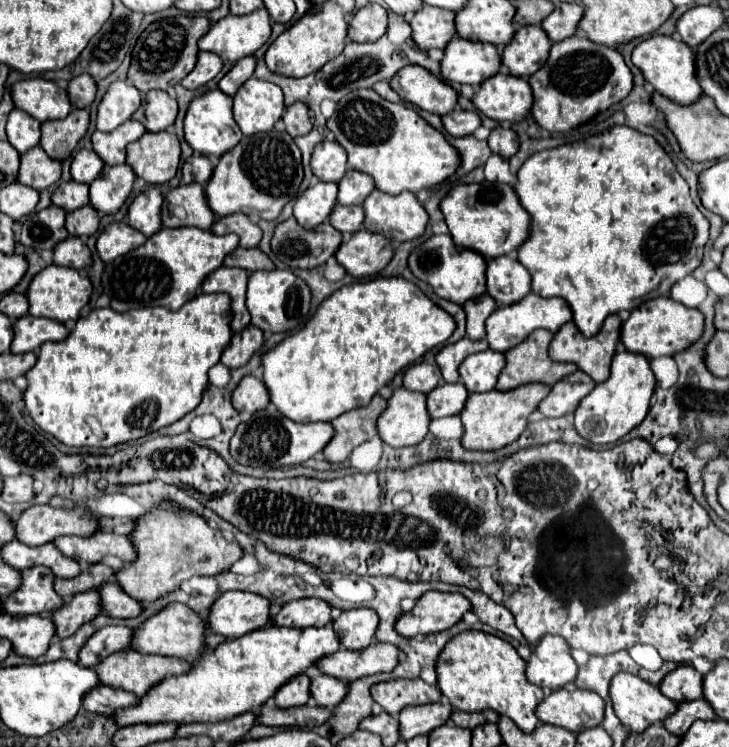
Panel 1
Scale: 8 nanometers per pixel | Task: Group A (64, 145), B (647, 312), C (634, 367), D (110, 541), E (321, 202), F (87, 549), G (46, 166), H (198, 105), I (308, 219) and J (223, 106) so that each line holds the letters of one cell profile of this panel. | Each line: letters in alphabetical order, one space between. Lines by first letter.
A
B
C
D F
E I
G
H J

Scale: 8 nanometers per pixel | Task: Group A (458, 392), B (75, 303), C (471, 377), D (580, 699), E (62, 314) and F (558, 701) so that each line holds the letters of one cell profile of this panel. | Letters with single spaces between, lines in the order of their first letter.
A
B E
C
D F

